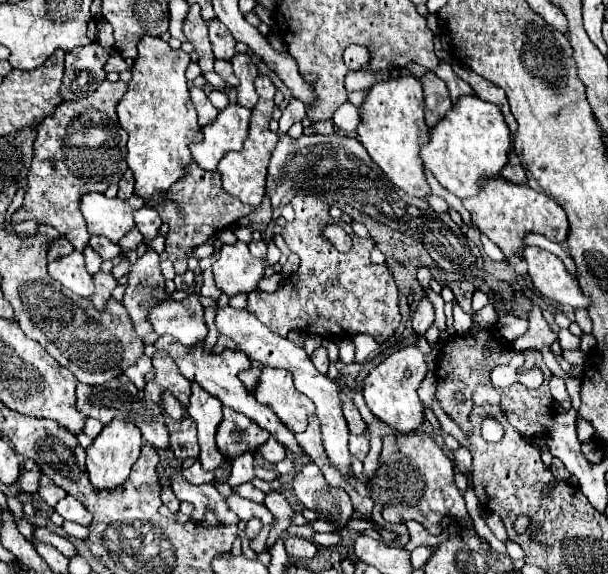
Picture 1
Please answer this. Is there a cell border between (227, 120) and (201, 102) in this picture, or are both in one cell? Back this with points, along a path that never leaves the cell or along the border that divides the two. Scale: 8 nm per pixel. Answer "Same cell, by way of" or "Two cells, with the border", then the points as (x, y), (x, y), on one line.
Two cells, with the border (202, 127), (208, 126), (211, 122), (214, 122), (217, 119), (217, 116), (219, 115), (220, 111)

